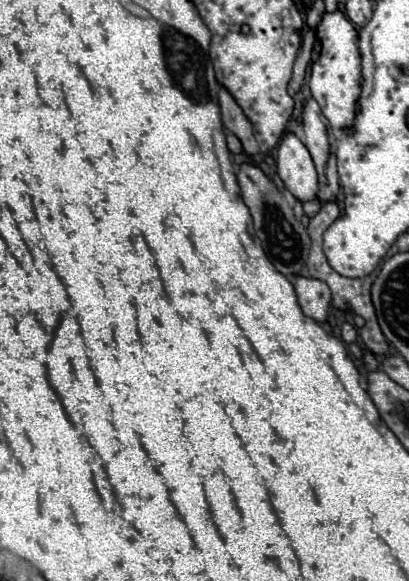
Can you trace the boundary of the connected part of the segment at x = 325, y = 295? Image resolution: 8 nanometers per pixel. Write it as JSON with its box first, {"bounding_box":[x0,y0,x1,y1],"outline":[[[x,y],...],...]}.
{"bounding_box":[294,276,330,322],"outline":[[[296,276],[294,290],[298,296],[298,302],[302,306],[302,312],[316,320],[324,322],[328,318],[328,306],[330,306],[330,288],[326,282],[306,276]]]}

